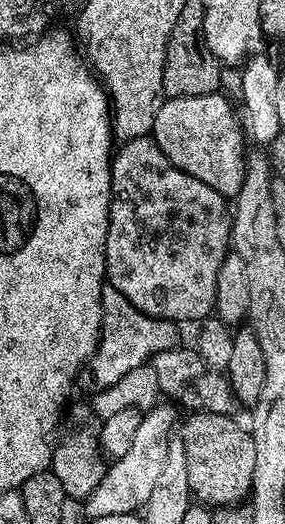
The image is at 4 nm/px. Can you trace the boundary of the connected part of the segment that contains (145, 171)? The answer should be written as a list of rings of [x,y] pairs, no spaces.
[[[151,135],[128,139],[120,147],[123,148],[120,151],[118,148],[111,160],[111,204],[109,205],[111,220],[109,221],[107,240],[105,241],[106,282],[110,286],[116,287],[130,301],[131,306],[145,312],[146,315],[151,315],[155,319],[169,319],[172,321],[195,319],[194,321],[202,321],[212,314],[215,306],[217,273],[221,269],[223,259],[229,254],[229,248],[231,247],[232,212],[229,210],[228,200],[221,193],[217,193],[217,189],[209,189],[209,185],[205,185],[205,181],[197,181],[197,177],[189,177],[189,173],[177,169],[177,165],[173,165],[169,161],[169,157],[165,157],[165,153],[161,153],[161,149],[156,145]]]

